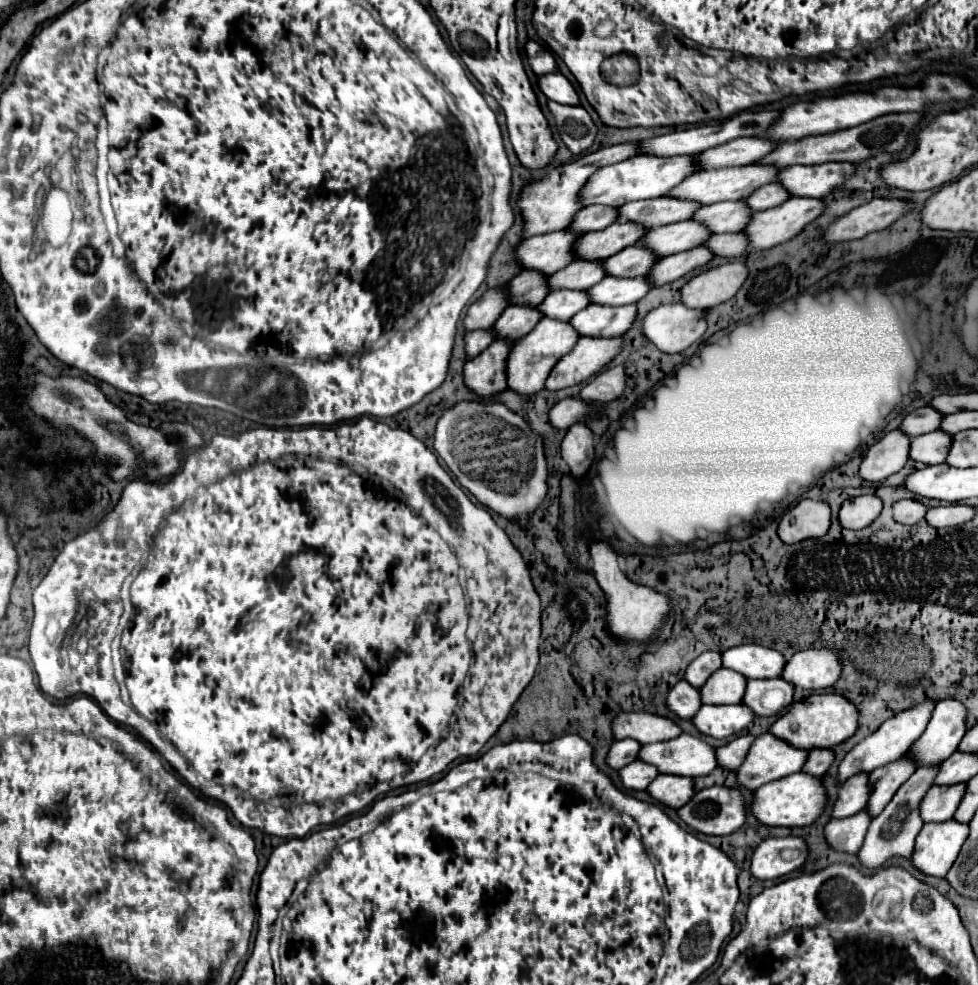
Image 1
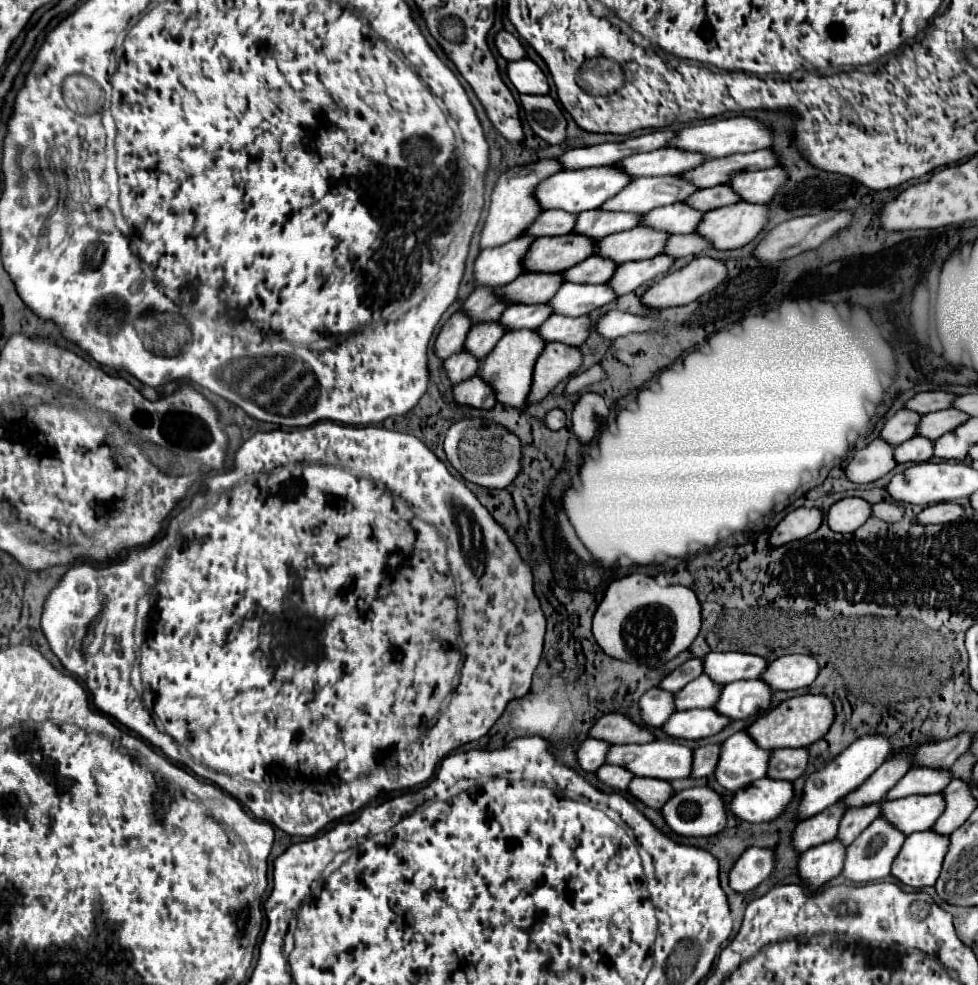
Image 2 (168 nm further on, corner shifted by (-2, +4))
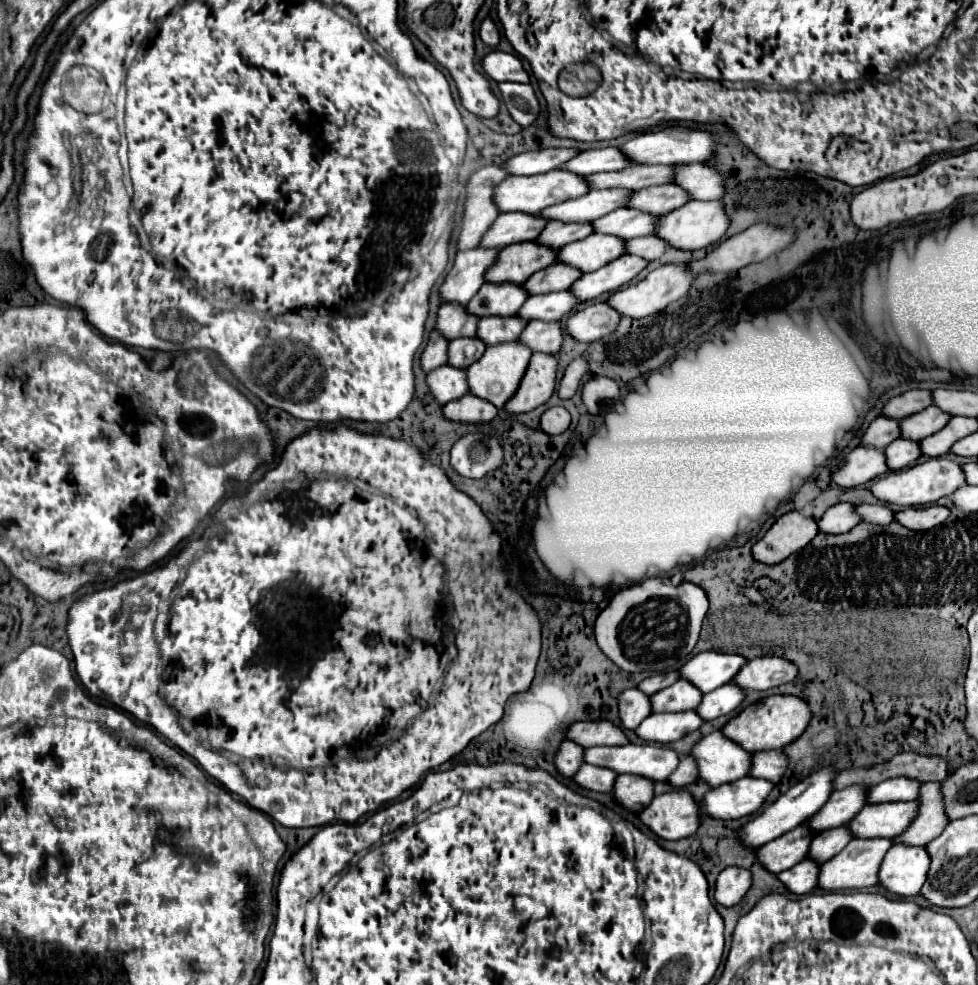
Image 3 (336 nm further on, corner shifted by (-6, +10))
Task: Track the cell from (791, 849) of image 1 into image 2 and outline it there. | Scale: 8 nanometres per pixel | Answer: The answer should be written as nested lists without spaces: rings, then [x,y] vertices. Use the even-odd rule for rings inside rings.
[[[748,848],[734,864],[728,876],[728,884],[734,892],[742,894],[756,888],[774,868],[774,852],[766,848]]]

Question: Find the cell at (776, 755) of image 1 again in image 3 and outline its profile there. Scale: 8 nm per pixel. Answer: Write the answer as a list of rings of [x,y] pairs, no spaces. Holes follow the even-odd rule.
[[[720,730],[704,736],[690,754],[698,762],[700,778],[712,788],[740,780],[752,768],[752,752],[726,738]]]

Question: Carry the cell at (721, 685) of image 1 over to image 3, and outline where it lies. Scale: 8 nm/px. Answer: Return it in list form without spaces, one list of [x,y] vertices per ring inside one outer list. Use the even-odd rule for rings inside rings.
[[[678,680],[676,684],[650,696],[652,712],[684,712],[694,710],[702,702],[702,692],[688,680]]]

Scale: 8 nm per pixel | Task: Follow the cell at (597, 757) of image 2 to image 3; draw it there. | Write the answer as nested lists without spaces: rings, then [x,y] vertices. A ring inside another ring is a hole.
[[[564,740],[560,744],[560,750],[558,750],[554,762],[562,776],[572,778],[578,772],[578,768],[584,764],[584,748],[572,740]]]

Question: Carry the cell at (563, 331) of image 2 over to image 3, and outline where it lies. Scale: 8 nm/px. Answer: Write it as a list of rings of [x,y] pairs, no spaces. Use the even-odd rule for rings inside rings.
[[[530,320],[524,332],[520,334],[520,340],[528,344],[534,352],[548,352],[556,354],[562,348],[564,330],[560,322],[544,322],[544,320]]]

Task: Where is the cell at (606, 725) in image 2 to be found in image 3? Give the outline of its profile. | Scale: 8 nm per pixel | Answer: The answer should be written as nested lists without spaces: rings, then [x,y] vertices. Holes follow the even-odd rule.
[[[592,720],[592,722],[574,722],[568,732],[568,740],[582,744],[584,748],[590,746],[624,746],[628,744],[628,736],[610,720]]]

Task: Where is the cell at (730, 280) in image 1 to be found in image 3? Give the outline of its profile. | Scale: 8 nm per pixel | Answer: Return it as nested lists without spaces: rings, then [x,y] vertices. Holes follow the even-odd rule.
[[[682,262],[682,264],[664,264],[656,270],[652,270],[642,282],[632,284],[624,290],[618,290],[608,302],[612,304],[612,308],[616,308],[622,316],[630,316],[630,318],[644,318],[656,312],[662,312],[668,304],[680,300],[682,296],[688,294],[688,290],[692,288],[692,284],[696,282],[696,274],[692,274],[690,270],[690,262]]]

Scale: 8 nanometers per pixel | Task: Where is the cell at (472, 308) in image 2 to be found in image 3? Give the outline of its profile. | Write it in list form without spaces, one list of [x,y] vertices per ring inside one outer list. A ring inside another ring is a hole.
[[[442,304],[438,310],[436,328],[442,332],[442,336],[454,340],[456,336],[474,336],[478,322],[480,318],[474,318],[474,314],[466,310],[466,306]]]

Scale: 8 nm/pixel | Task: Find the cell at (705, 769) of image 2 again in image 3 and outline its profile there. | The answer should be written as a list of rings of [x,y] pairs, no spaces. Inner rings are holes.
[[[686,754],[680,758],[680,766],[676,768],[676,772],[672,772],[668,782],[676,788],[684,788],[684,786],[692,784],[696,780],[696,776],[698,776],[698,764],[692,756]]]

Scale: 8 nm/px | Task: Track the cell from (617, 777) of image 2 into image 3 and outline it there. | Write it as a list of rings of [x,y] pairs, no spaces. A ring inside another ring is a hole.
[[[584,764],[580,768],[580,772],[576,772],[574,782],[580,784],[582,788],[588,788],[588,790],[594,790],[594,792],[610,792],[616,778],[618,778],[618,774],[612,772],[610,768]]]

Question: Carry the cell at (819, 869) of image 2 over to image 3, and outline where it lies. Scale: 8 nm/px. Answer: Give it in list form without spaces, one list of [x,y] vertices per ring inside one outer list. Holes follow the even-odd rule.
[[[804,858],[796,866],[792,866],[792,868],[778,874],[778,878],[794,894],[810,894],[810,892],[814,892],[818,888],[816,886],[818,876],[820,876],[820,864],[816,860],[808,860],[808,858]]]

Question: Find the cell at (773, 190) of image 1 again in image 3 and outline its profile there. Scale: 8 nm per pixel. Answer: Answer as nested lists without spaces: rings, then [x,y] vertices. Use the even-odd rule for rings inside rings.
[[[666,184],[666,186],[652,186],[634,192],[628,206],[652,214],[666,214],[676,208],[682,208],[686,202],[690,202],[690,194],[684,192],[682,186]]]

